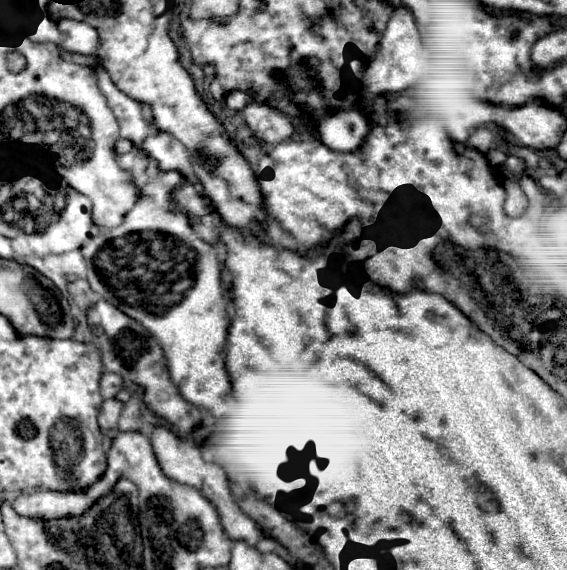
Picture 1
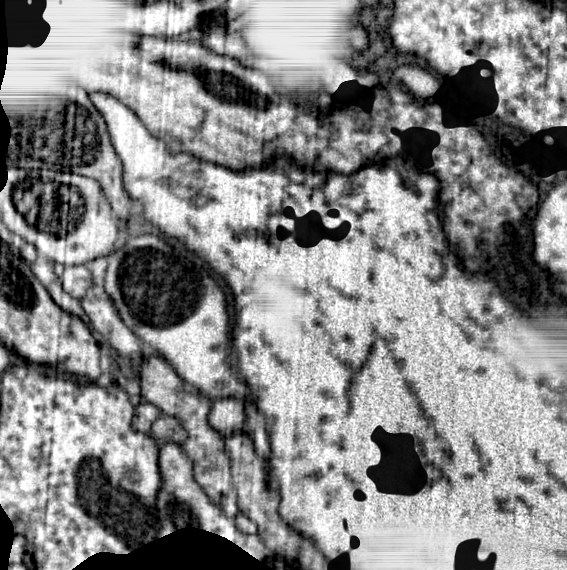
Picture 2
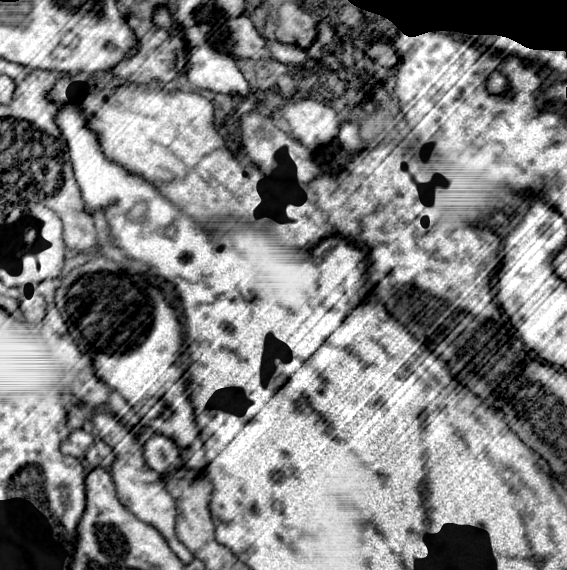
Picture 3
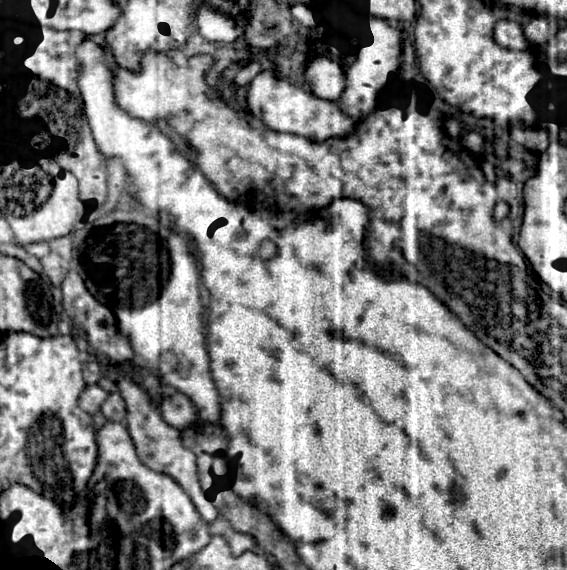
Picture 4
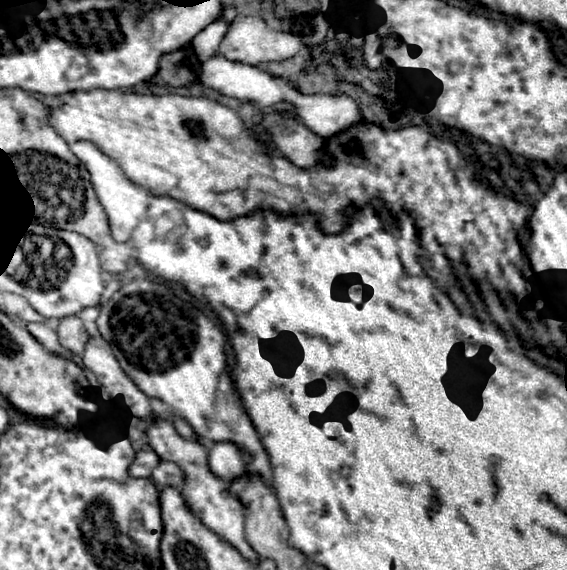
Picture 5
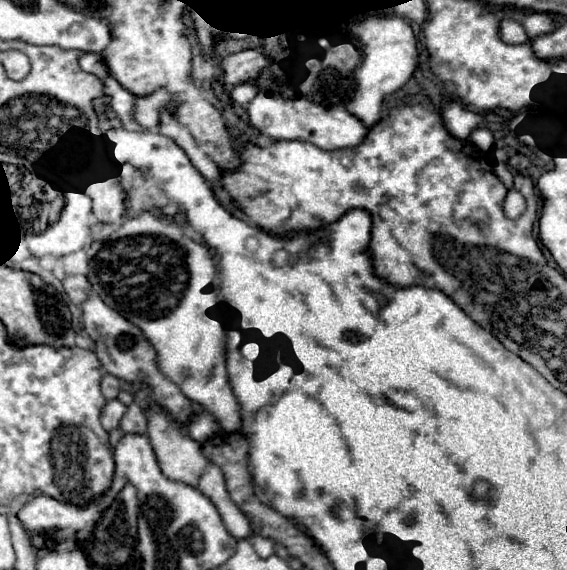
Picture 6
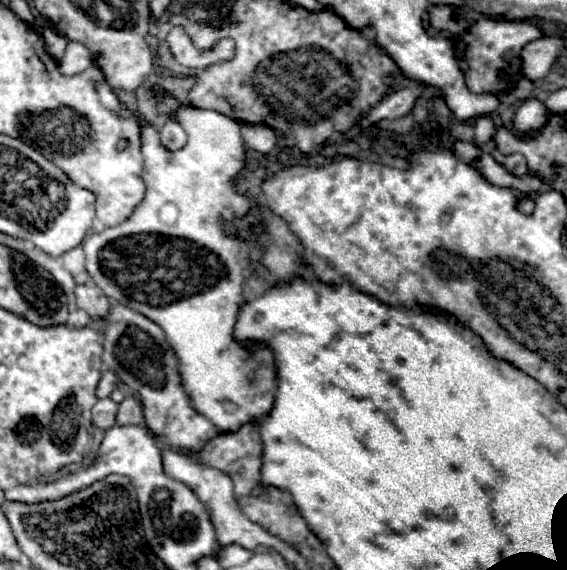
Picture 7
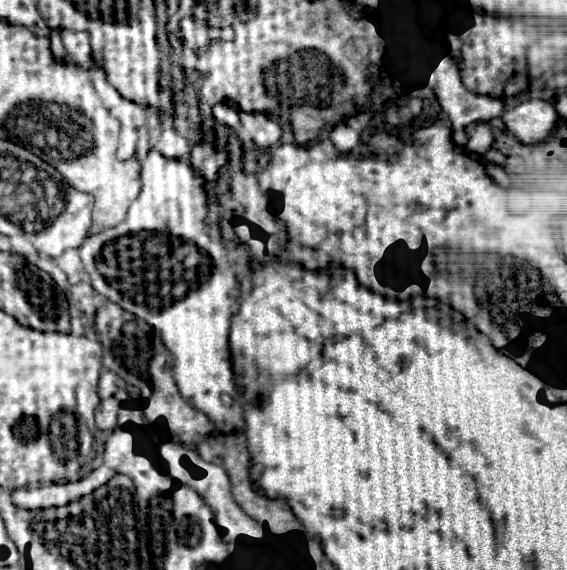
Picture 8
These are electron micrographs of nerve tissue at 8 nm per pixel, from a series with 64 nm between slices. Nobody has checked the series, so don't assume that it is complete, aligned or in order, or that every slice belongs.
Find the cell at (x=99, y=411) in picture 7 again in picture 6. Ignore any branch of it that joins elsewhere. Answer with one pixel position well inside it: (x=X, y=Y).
(x=113, y=413)

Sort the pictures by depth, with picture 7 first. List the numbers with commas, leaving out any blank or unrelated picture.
7, 8, 1, 6, 4, 3, 5, 2

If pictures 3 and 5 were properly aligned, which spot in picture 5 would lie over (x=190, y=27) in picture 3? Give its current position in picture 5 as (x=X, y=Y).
(x=198, y=36)

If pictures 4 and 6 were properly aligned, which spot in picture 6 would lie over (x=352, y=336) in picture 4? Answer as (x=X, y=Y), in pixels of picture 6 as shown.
(x=370, y=339)

